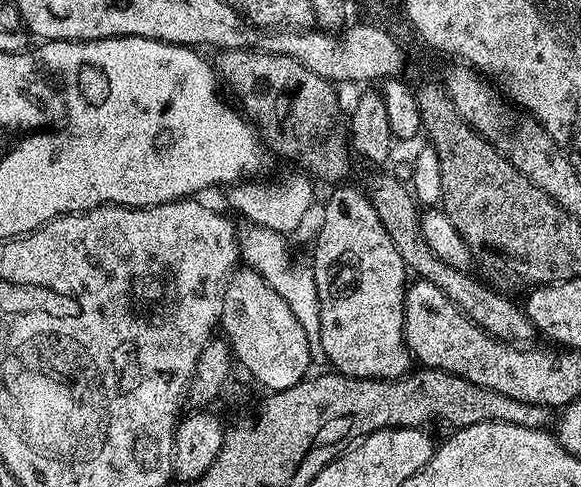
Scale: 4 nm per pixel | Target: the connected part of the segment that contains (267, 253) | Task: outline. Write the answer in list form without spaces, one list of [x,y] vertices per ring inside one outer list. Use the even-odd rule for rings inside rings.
[[[254,225],[242,226],[239,231],[239,251],[243,256],[244,266],[258,271],[287,301],[291,313],[299,320],[299,325],[303,325],[303,333],[307,333],[307,345],[311,349],[313,363],[323,365],[329,363],[327,353],[323,353],[323,337],[321,336],[321,322],[319,321],[319,289],[315,289],[315,277],[312,266],[297,263],[293,267],[293,255],[289,252],[289,239],[284,234],[276,232],[275,229],[263,228]]]

